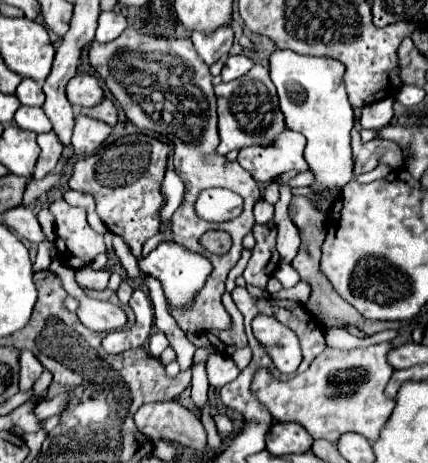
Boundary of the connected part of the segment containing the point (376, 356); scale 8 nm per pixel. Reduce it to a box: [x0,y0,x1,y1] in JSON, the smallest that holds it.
[251,342,395,442]

